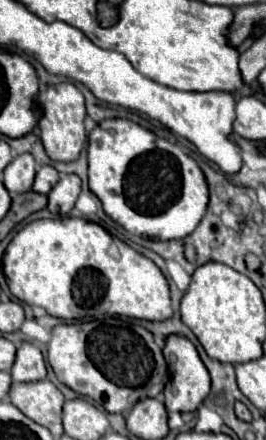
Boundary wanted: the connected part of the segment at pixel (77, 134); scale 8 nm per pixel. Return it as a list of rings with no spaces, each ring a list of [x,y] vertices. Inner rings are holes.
[[[61,82],[55,86],[49,86],[47,90],[39,92],[37,96],[39,108],[43,110],[43,116],[39,120],[41,128],[41,140],[47,150],[47,156],[55,162],[73,162],[79,158],[85,142],[87,142],[87,130],[85,130],[85,98],[83,94],[69,82]]]

